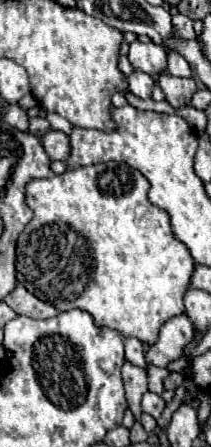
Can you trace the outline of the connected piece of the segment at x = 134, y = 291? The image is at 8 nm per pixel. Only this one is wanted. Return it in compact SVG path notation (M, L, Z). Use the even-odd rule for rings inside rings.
M118 162L80 166L74 170L66 170L64 174L56 174L52 178L42 178L42 180L32 180L30 184L26 184L26 204L34 212L34 216L28 222L28 226L24 228L24 232L18 236L18 242L16 242L16 278L18 278L18 284L22 284L36 298L40 298L42 302L46 302L58 310L72 310L72 308L86 310L94 318L96 326L114 328L124 336L134 336L134 338L142 340L144 344L154 344L154 340L158 338L160 326L166 320L184 312L182 296L190 286L190 276L194 272L194 260L192 260L188 248L172 236L170 218L166 216L166 212L162 212L160 208L154 208L148 202L148 190L150 190L150 184L138 170L130 168L128 164L118 164Z

